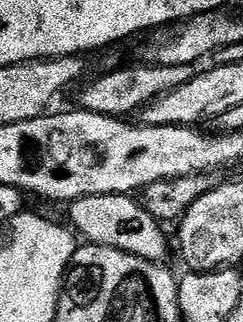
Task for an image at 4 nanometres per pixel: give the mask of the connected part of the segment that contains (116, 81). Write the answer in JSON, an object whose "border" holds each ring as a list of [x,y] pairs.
{"border":[[[138,62],[130,68],[117,68],[114,72],[109,72],[106,76],[101,76],[98,80],[93,80],[81,93],[77,100],[80,111],[91,114],[103,114],[104,116],[115,116],[118,118],[129,118],[140,113],[157,96],[167,94],[171,90],[179,90],[183,82],[187,82],[195,75],[194,69],[190,65],[183,66],[163,66],[162,64],[147,64]]]}

